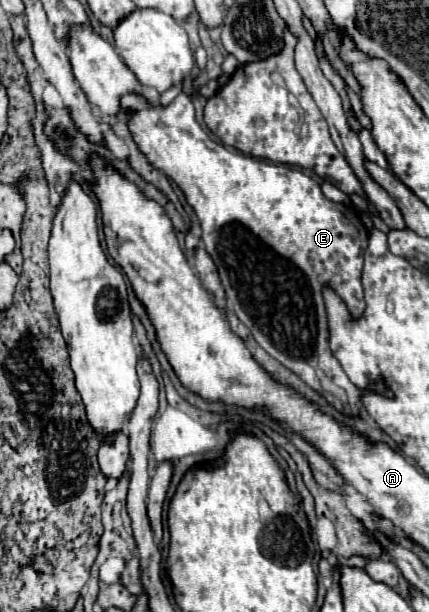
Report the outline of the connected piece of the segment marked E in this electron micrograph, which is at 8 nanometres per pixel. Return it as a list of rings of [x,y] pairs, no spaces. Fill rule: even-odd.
[[[180,93],[166,107],[160,107],[146,97],[124,95],[122,109],[128,115],[128,125],[134,141],[138,143],[150,165],[168,175],[184,191],[188,205],[194,209],[202,227],[204,249],[218,267],[228,303],[240,323],[250,329],[258,345],[268,355],[294,371],[308,387],[318,391],[340,413],[344,413],[346,409],[340,397],[334,393],[334,387],[344,391],[348,403],[358,415],[356,405],[362,401],[364,389],[356,387],[346,377],[340,363],[330,351],[322,297],[322,289],[332,287],[334,293],[346,303],[352,319],[360,319],[364,313],[362,263],[368,245],[368,231],[362,227],[356,213],[352,217],[352,211],[346,213],[344,205],[326,199],[320,183],[298,169],[246,155],[222,143],[214,143],[198,125],[194,117],[194,105],[186,93]]]

